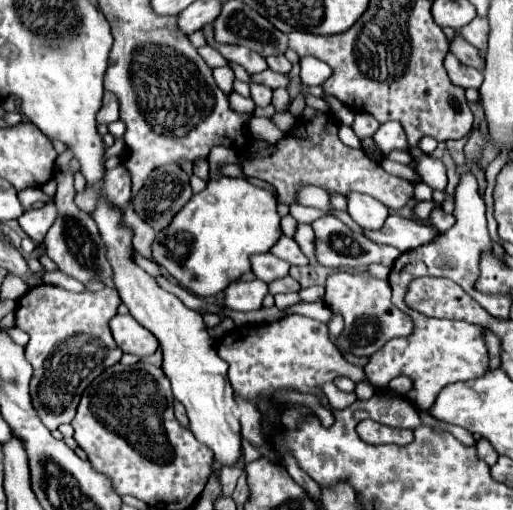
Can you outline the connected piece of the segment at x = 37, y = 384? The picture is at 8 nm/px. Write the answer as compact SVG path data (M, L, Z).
M39 285L17 301L17 327L29 333L25 357L33 365L31 399L49 431L55 431L61 423L71 423L85 387L123 357L109 331L109 321L119 305L119 293L109 287L97 293L71 293Z

